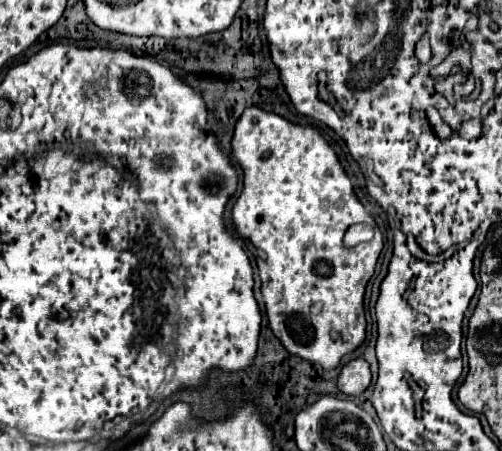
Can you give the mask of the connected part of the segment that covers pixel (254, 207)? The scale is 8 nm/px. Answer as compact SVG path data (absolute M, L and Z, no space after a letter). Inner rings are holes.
M250 106L236 124L232 154L244 170L244 190L234 204L232 220L240 238L252 246L250 252L258 264L268 324L290 354L332 370L340 364L344 354L356 350L364 342L364 292L384 246L382 234L374 234L370 242L354 248L342 246L344 232L352 224L366 222L376 226L376 222L356 198L352 182L340 166L336 152L316 128L292 124L278 114ZM314 302L322 302L320 314L312 314L310 308Z

